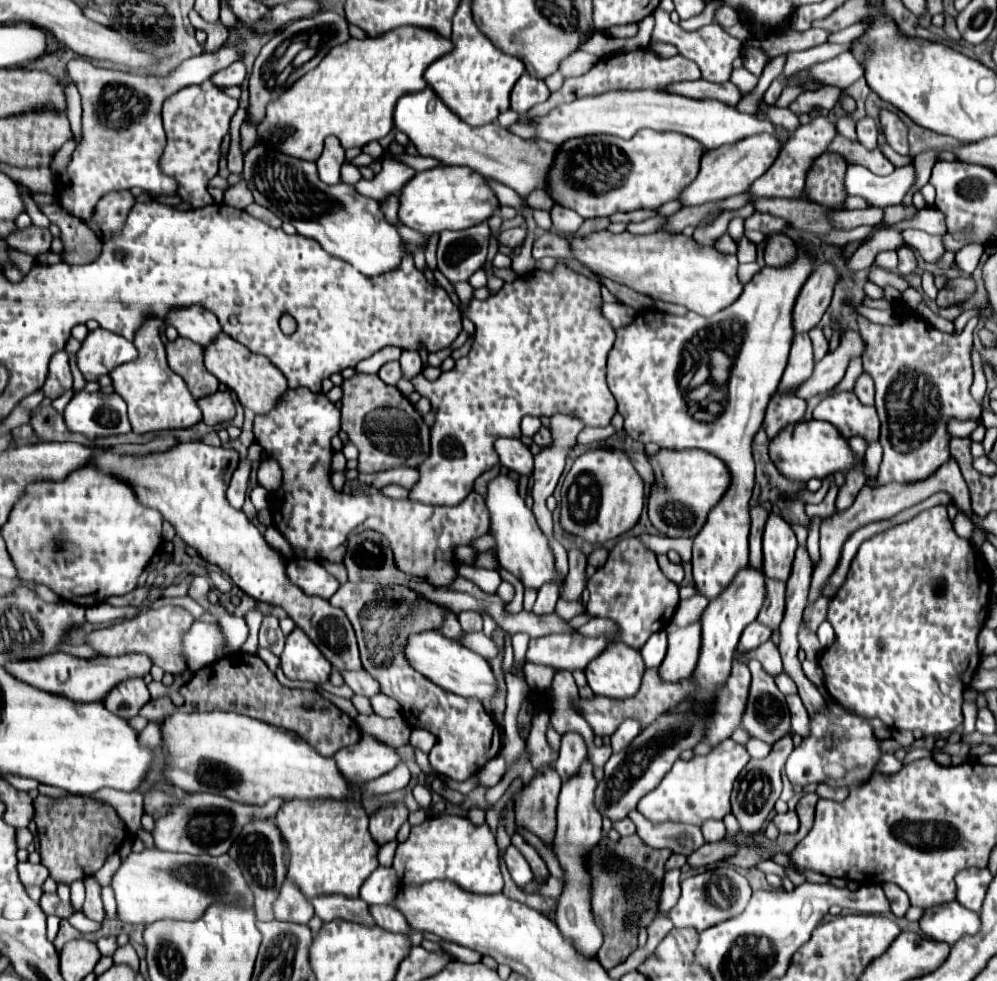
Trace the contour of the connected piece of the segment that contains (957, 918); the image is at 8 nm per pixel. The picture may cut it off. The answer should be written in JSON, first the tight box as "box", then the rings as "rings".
{"box":[920,901,980,945],"rings":[[[956,901],[942,907],[926,909],[920,919],[920,929],[926,935],[930,935],[934,941],[950,945],[954,945],[964,935],[976,935],[980,927],[980,915],[974,911],[966,911],[966,907],[960,907]]]}

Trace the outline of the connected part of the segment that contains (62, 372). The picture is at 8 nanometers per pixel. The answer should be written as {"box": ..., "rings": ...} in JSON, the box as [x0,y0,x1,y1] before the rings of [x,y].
{"box":[42,351,72,399],"rings":[[[58,351],[52,357],[50,369],[48,369],[48,377],[46,377],[46,383],[44,383],[42,389],[46,391],[48,399],[56,399],[66,389],[72,389],[72,373],[70,373],[68,353],[66,351]]]}

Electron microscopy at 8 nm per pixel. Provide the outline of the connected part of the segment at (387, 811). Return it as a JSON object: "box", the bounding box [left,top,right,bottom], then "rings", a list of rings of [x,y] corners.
{"box":[370,805,408,847],"rings":[[[390,805],[382,807],[378,813],[370,817],[370,835],[382,847],[396,839],[398,829],[408,819],[408,809],[404,805]]]}

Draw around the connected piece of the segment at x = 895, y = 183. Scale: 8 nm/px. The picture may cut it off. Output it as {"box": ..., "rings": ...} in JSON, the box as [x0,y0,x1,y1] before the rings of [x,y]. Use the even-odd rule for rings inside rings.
{"box":[844,165,914,207],"rings":[[[848,165],[844,177],[844,191],[848,197],[862,197],[868,207],[898,205],[914,183],[914,167],[900,167],[892,175],[880,177],[860,165]]]}

